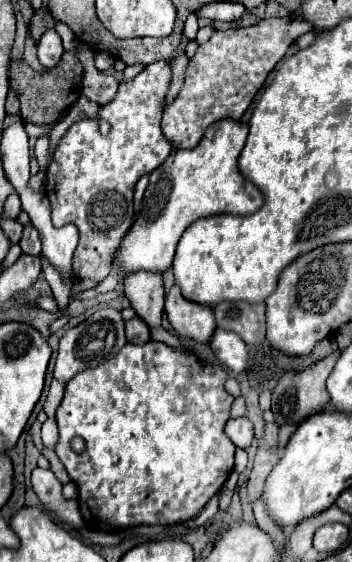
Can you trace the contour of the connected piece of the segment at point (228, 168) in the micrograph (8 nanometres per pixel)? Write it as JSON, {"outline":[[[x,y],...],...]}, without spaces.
{"outline":[[[216,122],[208,127],[196,148],[176,150],[150,174],[150,184],[146,188],[140,214],[120,240],[118,252],[112,258],[112,266],[118,268],[120,280],[140,270],[164,274],[172,266],[180,236],[196,218],[208,218],[216,214],[244,216],[256,212],[264,204],[260,192],[256,192],[256,186],[244,180],[238,170],[238,156],[244,148],[246,136],[248,126],[240,122]]]}

